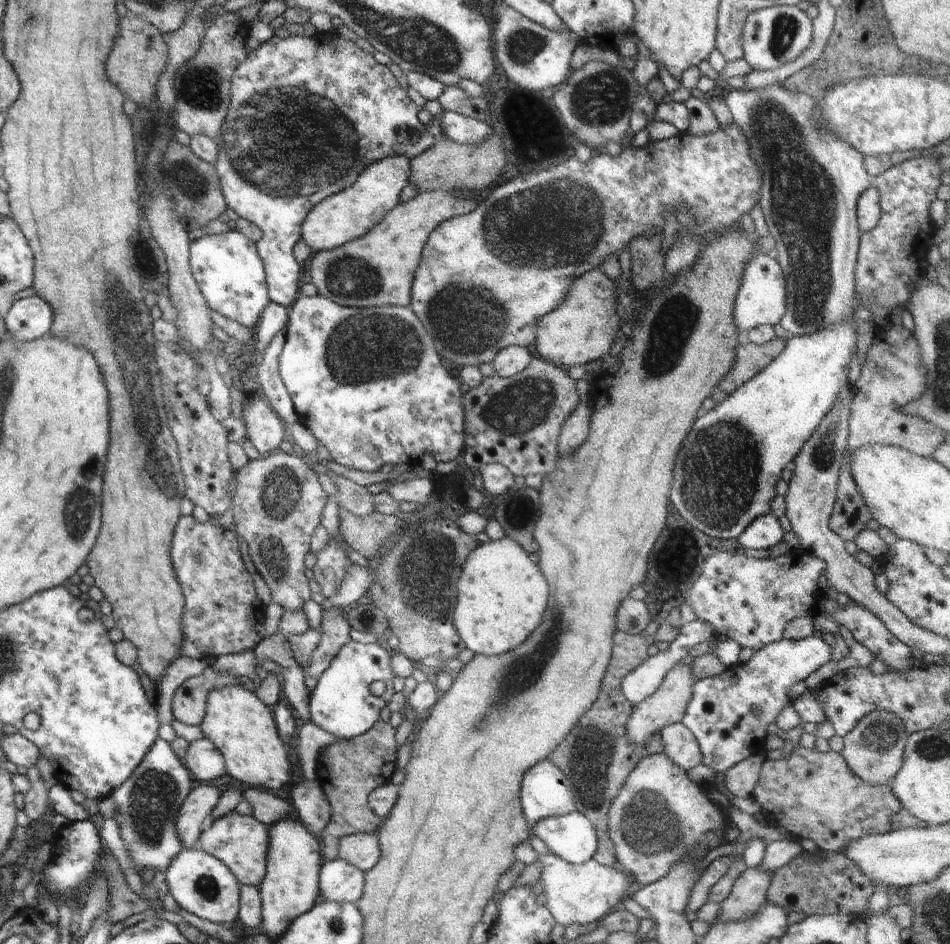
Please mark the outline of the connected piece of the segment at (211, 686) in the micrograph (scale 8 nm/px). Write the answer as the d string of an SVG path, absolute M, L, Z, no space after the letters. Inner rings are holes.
M211 666L192 678L185 680L172 696L173 718L188 724L188 726L199 726L206 714L206 700L212 690L224 688L228 684L240 684L231 672L220 672Z

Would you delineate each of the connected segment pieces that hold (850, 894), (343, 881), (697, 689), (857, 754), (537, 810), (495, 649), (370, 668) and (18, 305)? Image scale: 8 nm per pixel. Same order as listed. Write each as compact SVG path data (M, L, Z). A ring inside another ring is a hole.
M806 852L806 856L798 856L796 860L792 860L790 864L782 866L780 870L776 870L772 875L772 882L767 892L767 902L776 904L780 908L784 908L786 912L802 912L806 916L810 915L833 915L836 913L845 915L858 915L869 912L868 898L876 890L870 879L862 874L862 871L844 854L828 853L827 857L814 856L810 852Z
M342 858L323 860L319 876L320 894L325 900L356 904L362 897L364 872Z
M812 634L802 640L787 640L765 645L756 650L748 662L737 663L726 668L720 675L697 680L692 686L692 698L682 716L682 724L692 732L699 743L702 754L701 765L712 768L715 774L725 774L732 766L752 755L764 752L766 728L776 723L778 715L792 703L788 692L798 682L805 681L810 674L831 660L831 647L821 636Z
M873 710L843 737L840 754L848 769L865 784L889 784L902 768L907 736L904 722L896 714L886 710Z
M550 760L538 762L524 774L520 800L526 822L531 827L544 818L576 811L574 792L568 786L566 774Z
M505 537L480 543L468 556L457 582L457 601L453 622L465 648L498 656L520 644L540 624L548 586L524 548Z
M351 639L338 648L324 674L310 693L308 710L311 721L334 734L339 739L350 739L364 734L380 719L380 713L389 704L395 694L393 679L396 674L392 670L392 653L377 643L362 643ZM384 681L386 692L382 696L373 696L369 690L370 684Z
M38 295L19 299L4 318L7 335L18 340L34 340L50 332L52 308Z

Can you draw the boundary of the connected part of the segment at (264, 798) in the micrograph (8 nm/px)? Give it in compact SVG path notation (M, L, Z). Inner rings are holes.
M259 787L248 788L243 792L243 798L251 804L253 817L266 827L280 818L292 816L286 800L272 794L271 791Z

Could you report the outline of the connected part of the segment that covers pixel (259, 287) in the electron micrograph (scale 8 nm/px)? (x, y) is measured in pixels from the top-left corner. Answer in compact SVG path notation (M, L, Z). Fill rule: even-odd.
M236 230L200 237L189 244L189 265L210 310L254 330L261 312L271 301L256 242Z

